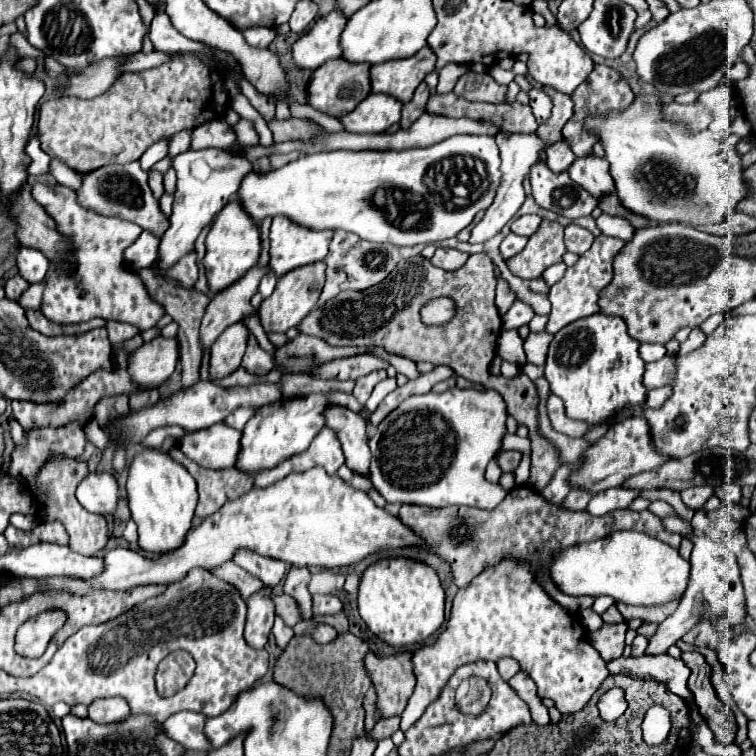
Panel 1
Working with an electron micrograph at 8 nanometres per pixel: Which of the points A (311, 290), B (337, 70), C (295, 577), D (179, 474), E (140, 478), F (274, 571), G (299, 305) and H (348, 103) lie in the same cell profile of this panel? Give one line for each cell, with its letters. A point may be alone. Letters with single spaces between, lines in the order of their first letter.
A G
B H
C
D E
F

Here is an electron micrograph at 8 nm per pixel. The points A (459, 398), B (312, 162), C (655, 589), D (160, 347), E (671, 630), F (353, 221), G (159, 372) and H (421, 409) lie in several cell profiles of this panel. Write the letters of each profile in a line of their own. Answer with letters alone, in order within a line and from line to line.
A H
B F
C
D G
E

